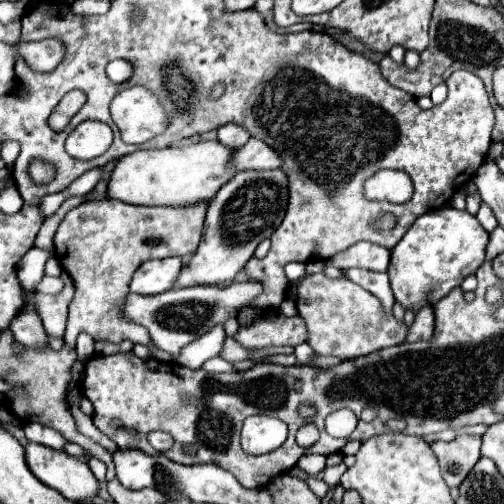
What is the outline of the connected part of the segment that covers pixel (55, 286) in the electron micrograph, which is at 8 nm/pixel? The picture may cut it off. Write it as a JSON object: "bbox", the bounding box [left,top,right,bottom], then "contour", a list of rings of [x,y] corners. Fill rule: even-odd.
{"bbox":[36,276,62,294],"contour":[[[44,276],[40,280],[40,284],[36,286],[36,292],[42,292],[42,294],[60,294],[62,292],[62,280],[60,278],[52,278],[52,276]]]}

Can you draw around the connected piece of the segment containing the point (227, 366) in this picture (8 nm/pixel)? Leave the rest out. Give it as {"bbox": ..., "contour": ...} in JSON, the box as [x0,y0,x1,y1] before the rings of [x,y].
{"bbox":[202,358,234,372],"contour":[[[212,358],[212,360],[208,360],[202,368],[204,368],[206,372],[230,372],[230,370],[234,370],[232,364],[226,362],[224,358]]]}

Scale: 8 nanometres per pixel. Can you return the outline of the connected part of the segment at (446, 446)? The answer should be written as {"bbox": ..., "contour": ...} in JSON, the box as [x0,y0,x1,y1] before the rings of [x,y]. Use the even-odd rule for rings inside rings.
{"bbox":[432,436,480,486],"contour":[[[458,436],[452,442],[432,442],[442,476],[448,486],[460,486],[464,476],[480,460],[480,436]]]}

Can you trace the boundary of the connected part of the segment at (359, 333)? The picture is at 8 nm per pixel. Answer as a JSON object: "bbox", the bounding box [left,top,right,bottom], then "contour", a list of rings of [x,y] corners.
{"bbox":[296,272,408,360],"contour":[[[322,272],[302,278],[296,292],[298,314],[308,324],[308,344],[316,354],[334,354],[342,360],[366,356],[386,346],[396,346],[406,340],[408,328],[404,322],[382,316],[382,306],[376,296],[348,278],[328,278]]]}

